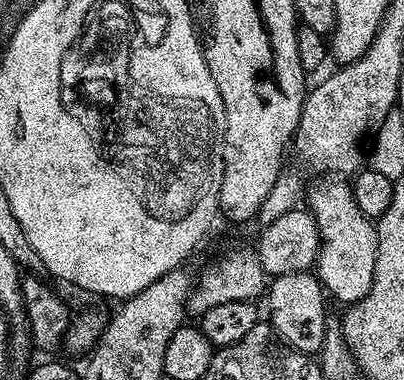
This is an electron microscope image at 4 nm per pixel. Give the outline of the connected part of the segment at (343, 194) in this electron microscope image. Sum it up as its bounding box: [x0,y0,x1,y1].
[308,180,378,304]

